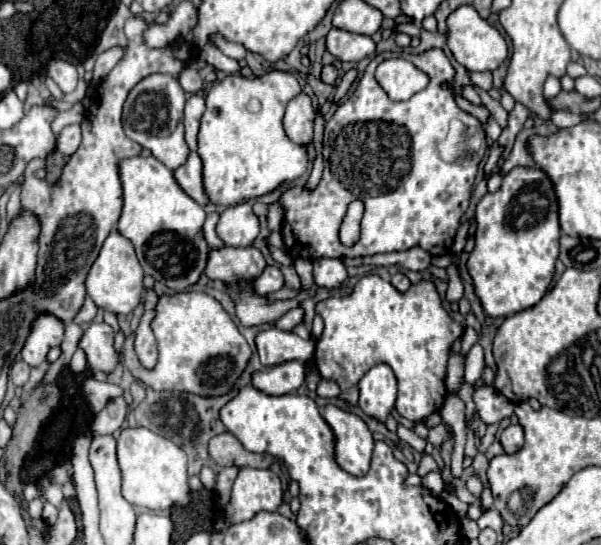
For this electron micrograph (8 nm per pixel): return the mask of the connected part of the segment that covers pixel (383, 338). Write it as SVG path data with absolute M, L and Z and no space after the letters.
M368 274L358 280L350 296L342 298L328 298L318 302L316 312L324 318L324 332L316 340L314 350L314 364L322 378L334 380L340 390L342 398L350 404L358 400L356 394L356 382L362 378L366 370L372 366L386 362L392 366L396 378L398 378L398 400L396 410L400 416L412 420L412 422L424 422L430 414L438 412L446 398L446 362L450 356L450 348L456 338L462 336L464 324L450 318L446 308L442 306L442 298L436 290L436 284L430 280L420 280L418 284L412 284L406 292L398 292L390 282L376 274Z

